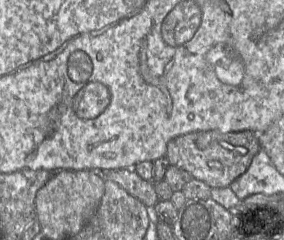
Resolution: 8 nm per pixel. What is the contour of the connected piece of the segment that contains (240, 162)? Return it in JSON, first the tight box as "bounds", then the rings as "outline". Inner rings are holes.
{"bounds":[166,131,259,188],"outline":[[[201,131],[171,139],[167,144],[166,157],[170,165],[185,170],[211,188],[226,188],[247,171],[259,150],[259,136],[253,131]]]}

